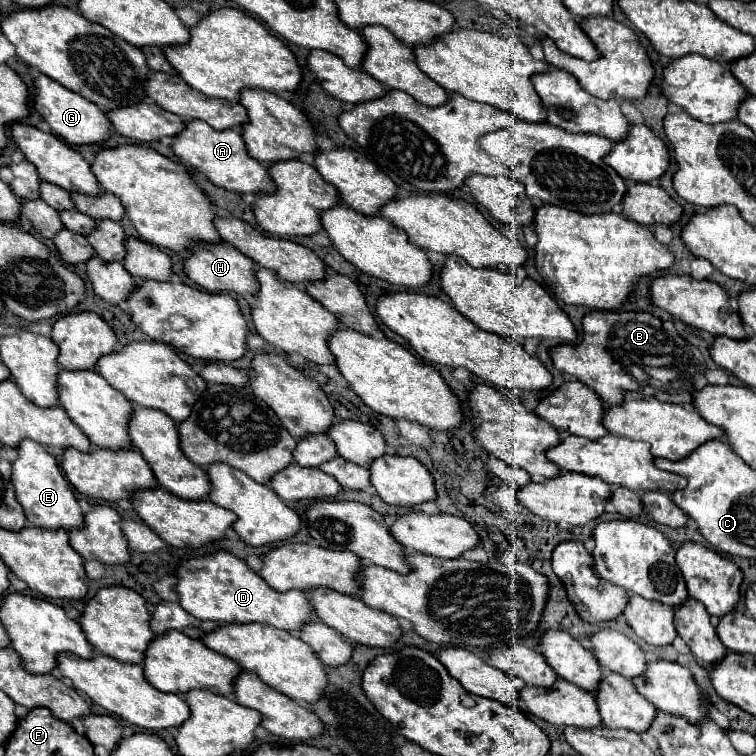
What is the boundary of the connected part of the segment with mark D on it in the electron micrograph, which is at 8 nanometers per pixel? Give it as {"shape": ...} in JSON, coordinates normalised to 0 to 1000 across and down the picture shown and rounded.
{"shape":[[[290,726],[276,734],[242,739],[231,750],[234,763],[234,787],[237,798],[245,808],[250,808],[261,819],[279,819],[290,824],[351,824],[374,835],[396,835],[409,816],[414,813],[414,803],[409,798],[406,784],[388,779],[369,784],[358,779],[348,766],[327,750],[324,742],[311,734]]]}

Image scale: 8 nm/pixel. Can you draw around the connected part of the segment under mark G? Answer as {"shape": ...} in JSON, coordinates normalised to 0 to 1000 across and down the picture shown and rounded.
{"shape":[[[57,97],[46,102],[46,128],[44,128],[46,147],[65,163],[65,168],[89,189],[112,192],[112,189],[134,189],[139,187],[147,173],[147,163],[136,144],[131,144],[126,136],[115,134],[112,128],[102,126],[99,120],[86,118],[83,112],[75,112],[75,107],[67,107]]]}

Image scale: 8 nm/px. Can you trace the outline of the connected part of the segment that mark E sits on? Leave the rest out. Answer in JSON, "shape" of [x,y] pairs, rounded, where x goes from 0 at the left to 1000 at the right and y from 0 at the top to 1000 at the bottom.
{"shape":[[[30,581],[22,591],[25,604],[15,612],[15,631],[22,663],[30,668],[36,692],[44,697],[57,700],[97,700],[110,694],[110,676],[102,668],[99,649],[94,639],[86,634],[81,620],[75,618],[73,604],[67,604],[57,589],[44,586],[38,581]]]}

